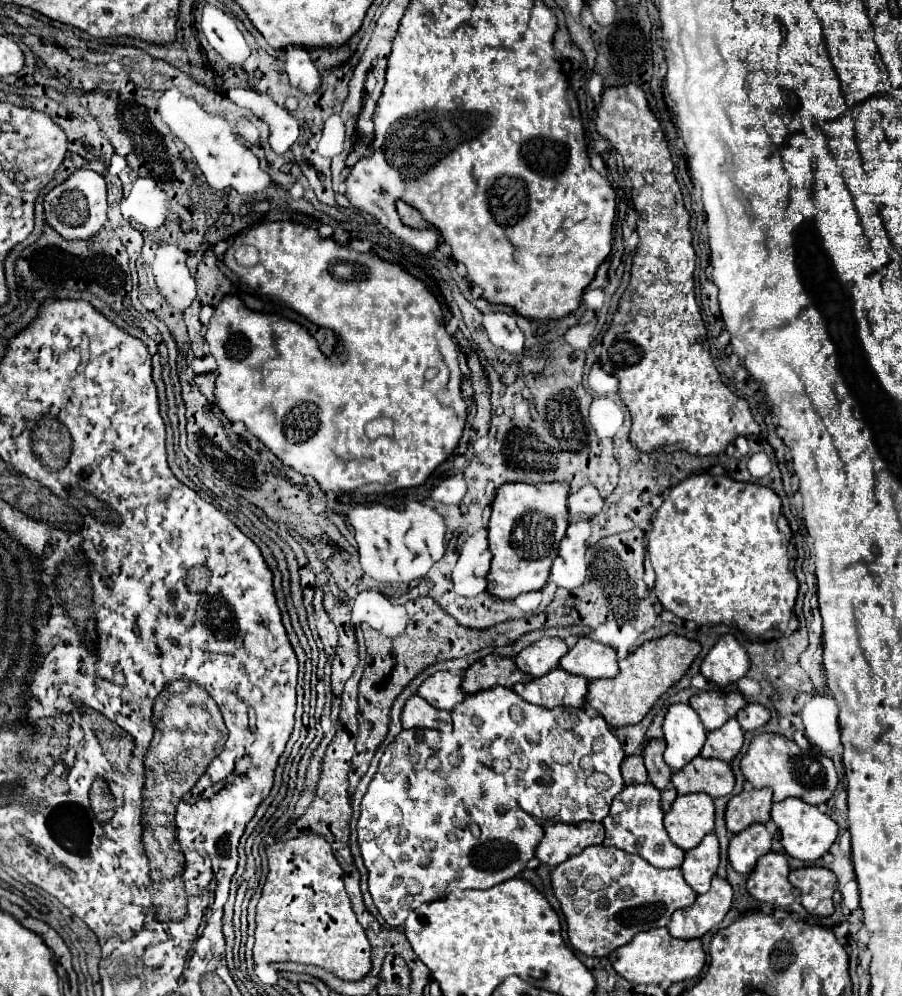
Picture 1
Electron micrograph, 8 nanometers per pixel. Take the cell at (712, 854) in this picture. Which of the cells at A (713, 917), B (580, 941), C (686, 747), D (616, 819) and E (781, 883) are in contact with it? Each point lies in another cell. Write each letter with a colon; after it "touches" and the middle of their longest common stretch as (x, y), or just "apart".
A: touches (709, 886)
B: touches (686, 882)
C: apart
D: touches (683, 859)
E: apart

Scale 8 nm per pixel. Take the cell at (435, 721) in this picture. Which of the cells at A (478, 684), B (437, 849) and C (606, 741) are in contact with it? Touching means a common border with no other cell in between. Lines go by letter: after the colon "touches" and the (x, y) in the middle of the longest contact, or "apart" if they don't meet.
A: apart
B: touches (441, 731)
C: touches (450, 722)

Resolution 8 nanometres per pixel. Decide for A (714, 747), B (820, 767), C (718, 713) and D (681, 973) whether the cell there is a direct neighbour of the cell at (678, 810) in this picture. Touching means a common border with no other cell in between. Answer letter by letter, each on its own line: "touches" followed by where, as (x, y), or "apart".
A: apart
B: apart
C: apart
D: apart

